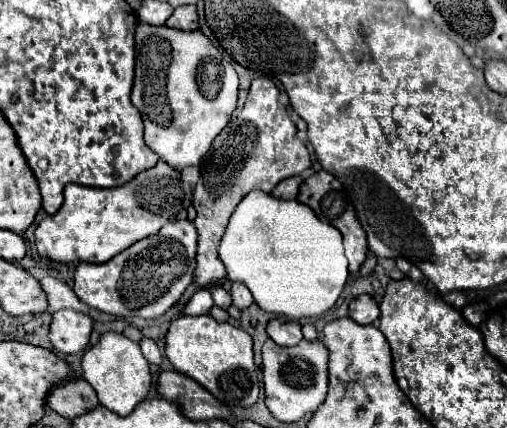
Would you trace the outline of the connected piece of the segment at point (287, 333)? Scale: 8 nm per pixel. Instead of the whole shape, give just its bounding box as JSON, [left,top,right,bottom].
[268,318,302,346]

